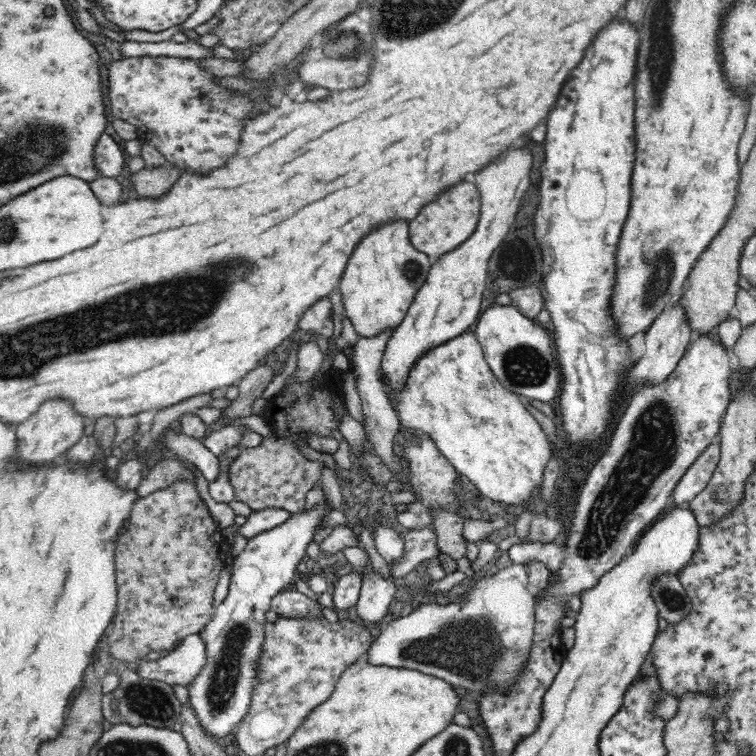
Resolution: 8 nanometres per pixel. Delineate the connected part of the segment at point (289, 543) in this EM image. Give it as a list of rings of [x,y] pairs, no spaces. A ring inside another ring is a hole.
[[[325,494],[320,499],[321,501],[312,508],[292,512],[286,522],[248,539],[247,548],[244,548],[244,551],[233,560],[228,595],[219,606],[213,608],[210,622],[207,622],[203,630],[199,632],[204,641],[204,647],[206,647],[206,664],[186,688],[189,696],[188,703],[192,707],[198,723],[210,737],[210,741],[224,739],[229,734],[234,734],[235,728],[249,713],[253,688],[260,682],[259,658],[263,651],[266,616],[272,608],[272,600],[279,592],[284,591],[288,584],[293,584],[297,580],[299,577],[297,568],[300,562],[307,558],[308,545],[313,542],[317,530],[321,528],[323,518],[334,509],[331,500]]]

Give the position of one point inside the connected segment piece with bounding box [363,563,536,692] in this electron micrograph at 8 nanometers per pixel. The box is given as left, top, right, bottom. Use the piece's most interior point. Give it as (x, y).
(481, 643)

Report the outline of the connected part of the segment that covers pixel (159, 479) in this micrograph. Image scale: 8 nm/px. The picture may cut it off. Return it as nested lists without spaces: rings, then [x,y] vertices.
[[[180,458],[178,459],[161,459],[142,476],[142,480],[138,482],[135,488],[138,496],[148,496],[150,492],[154,490],[160,490],[160,488],[166,488],[170,486],[174,480],[178,478],[187,478],[191,480],[194,478],[194,474],[182,466]]]

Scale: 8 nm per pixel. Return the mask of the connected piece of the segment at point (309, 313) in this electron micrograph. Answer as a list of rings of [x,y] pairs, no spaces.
[[[330,297],[321,298],[304,312],[300,317],[297,328],[307,333],[325,335],[328,338],[332,335],[334,328],[332,315],[332,301]]]

